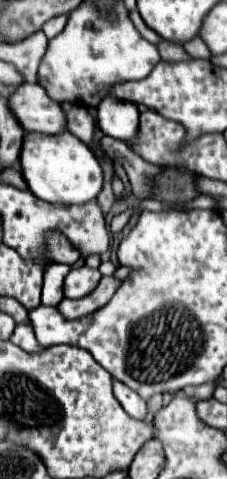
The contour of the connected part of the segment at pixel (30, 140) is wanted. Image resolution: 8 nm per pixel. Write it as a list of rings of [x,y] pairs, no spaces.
[[[25,135],[19,157],[23,177],[35,197],[47,203],[83,205],[99,197],[103,191],[103,169],[93,151],[75,135]]]

